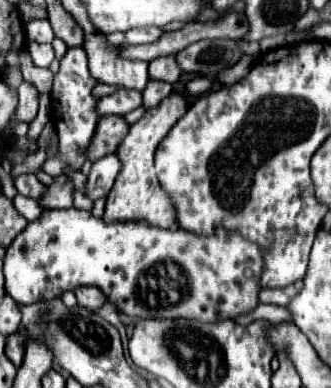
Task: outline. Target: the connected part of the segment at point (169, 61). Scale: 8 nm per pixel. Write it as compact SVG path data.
M166 55L150 61L150 79L162 79L174 83L180 77L176 55Z

